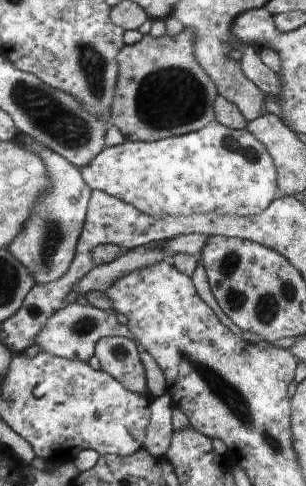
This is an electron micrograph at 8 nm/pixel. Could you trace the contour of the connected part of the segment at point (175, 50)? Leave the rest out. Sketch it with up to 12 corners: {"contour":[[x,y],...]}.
{"contour":[[193,32],[120,53],[109,120],[126,140],[215,121]]}

